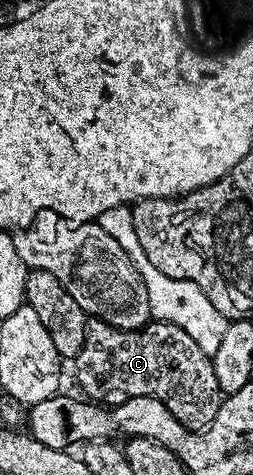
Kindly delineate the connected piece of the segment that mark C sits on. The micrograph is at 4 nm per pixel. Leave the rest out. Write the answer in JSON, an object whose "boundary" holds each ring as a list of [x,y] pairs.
{"boundary":[[[91,319],[86,326],[84,348],[74,359],[76,376],[81,388],[89,399],[97,400],[103,405],[119,406],[137,396],[152,395],[156,399],[165,401],[167,408],[190,430],[205,430],[216,420],[216,412],[220,410],[226,395],[220,384],[216,384],[216,372],[211,355],[206,354],[184,332],[184,328],[176,328],[176,324],[151,321],[139,331],[124,331],[98,319]]]}

